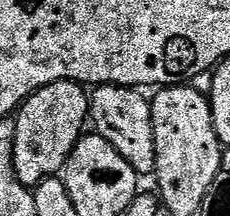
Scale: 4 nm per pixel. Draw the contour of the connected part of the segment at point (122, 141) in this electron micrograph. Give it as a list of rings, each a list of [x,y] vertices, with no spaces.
[[[102,84],[94,87],[89,97],[90,121],[94,131],[110,142],[119,154],[141,178],[152,177],[156,168],[156,144],[153,138],[153,120],[151,100],[144,97],[140,89],[129,88],[123,85]]]

